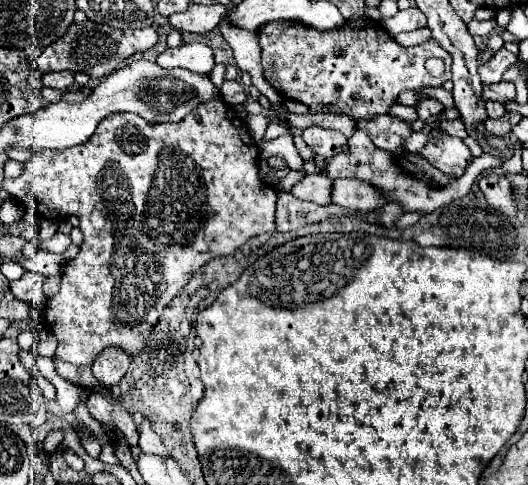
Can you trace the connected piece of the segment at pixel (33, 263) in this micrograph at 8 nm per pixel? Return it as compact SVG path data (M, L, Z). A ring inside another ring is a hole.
M38 246L38 252L34 258L20 262L22 266L26 266L27 271L38 272L42 276L60 276L65 263L61 255L44 252L40 246Z

